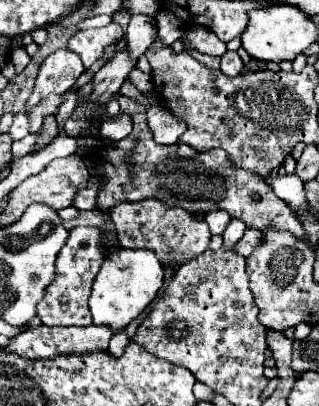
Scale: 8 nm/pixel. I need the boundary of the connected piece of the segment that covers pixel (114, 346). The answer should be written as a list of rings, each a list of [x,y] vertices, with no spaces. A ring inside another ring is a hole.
[[[120,331],[120,333],[114,333],[112,339],[110,339],[110,347],[108,347],[108,353],[114,355],[114,357],[120,357],[126,349],[126,345],[130,345],[132,339],[126,335],[126,331]]]

